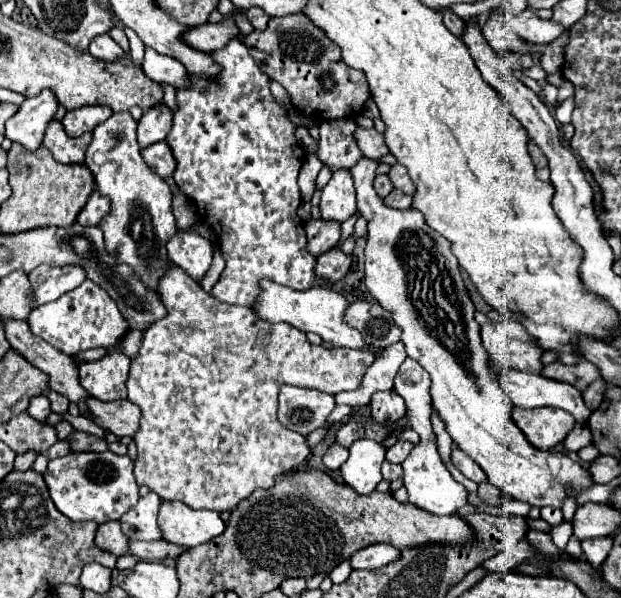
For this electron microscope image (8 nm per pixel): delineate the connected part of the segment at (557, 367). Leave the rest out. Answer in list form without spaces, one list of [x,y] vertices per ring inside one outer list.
[[[584,358],[576,364],[576,366],[564,366],[564,364],[558,364],[558,362],[552,362],[548,366],[542,368],[540,372],[544,378],[550,378],[550,380],[558,380],[558,382],[570,382],[570,386],[578,388],[580,392],[586,390],[586,386],[594,380],[600,378],[600,372],[596,370],[594,364],[586,362]]]

